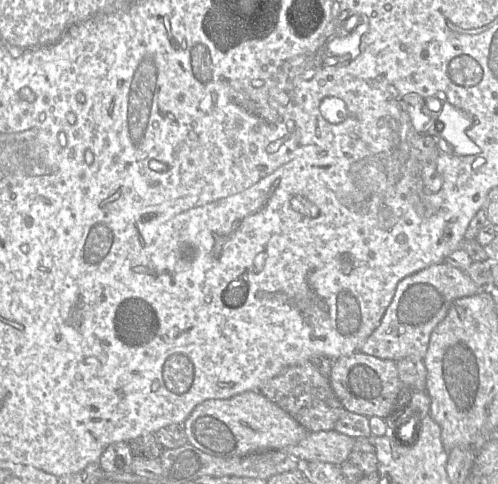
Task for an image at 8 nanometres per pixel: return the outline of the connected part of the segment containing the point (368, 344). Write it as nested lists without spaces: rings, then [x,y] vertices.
[[[445,262],[431,265],[403,278],[397,284],[378,327],[364,342],[360,352],[394,361],[403,358],[424,360],[431,333],[444,320],[452,303],[481,290],[465,272]]]

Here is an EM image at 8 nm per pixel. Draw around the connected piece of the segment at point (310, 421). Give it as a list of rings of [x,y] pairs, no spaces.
[[[310,361],[287,368],[267,381],[259,391],[309,432],[333,430],[336,422],[346,411],[334,393],[329,378],[323,376]]]

